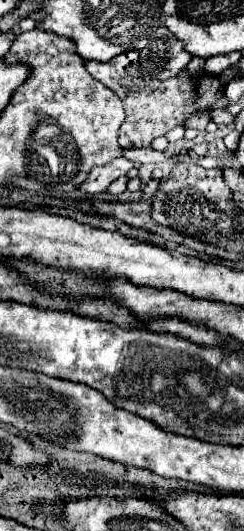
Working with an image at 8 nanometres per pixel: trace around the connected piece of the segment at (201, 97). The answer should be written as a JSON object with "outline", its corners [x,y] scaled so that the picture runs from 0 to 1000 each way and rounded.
{"outline":[[[566,96],[500,100],[492,107],[467,107],[459,115],[434,119],[361,115],[352,130],[385,149],[418,153],[508,190],[516,228],[500,232],[484,250],[484,269],[500,277],[615,277],[623,262],[680,254],[697,243],[730,235],[754,235],[770,220],[828,209],[869,209],[934,160],[934,153],[910,149],[910,171],[902,171],[893,141],[869,141],[852,134],[779,137],[762,126],[721,145],[697,145],[689,153],[639,153],[631,145],[607,145],[590,130],[574,130]]]}

